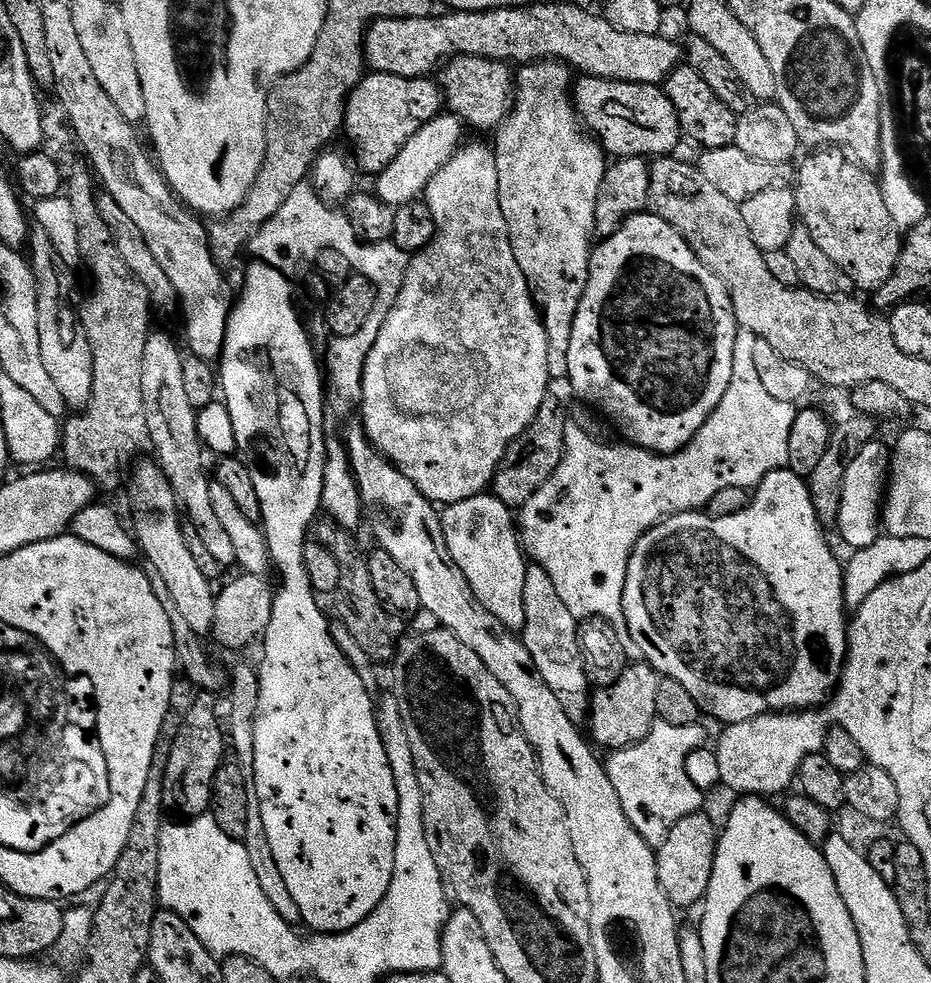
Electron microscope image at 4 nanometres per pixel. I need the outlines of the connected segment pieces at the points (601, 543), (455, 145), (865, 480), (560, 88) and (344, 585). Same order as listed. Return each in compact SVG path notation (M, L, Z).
M743 330L737 331L736 341L734 342L734 374L730 374L730 386L726 386L726 394L722 394L722 402L718 402L718 406L712 411L708 421L700 427L698 434L686 447L671 454L647 452L645 448L637 448L635 446L615 448L612 444L603 444L602 441L595 440L595 438L591 436L593 434L591 431L579 428L574 422L569 423L568 429L566 430L566 438L564 439L564 457L558 466L558 470L554 470L552 477L537 490L534 498L530 498L530 502L526 502L523 508L519 509L518 535L522 541L522 547L525 553L530 557L531 563L550 576L550 582L554 582L555 588L558 589L558 595L562 597L562 602L566 602L566 610L570 610L570 614L574 614L577 621L589 620L590 618L602 618L606 622L610 622L610 626L614 626L614 630L618 633L618 639L622 641L622 650L626 650L629 661L640 662L644 660L642 650L638 650L634 638L630 638L630 630L626 626L626 614L624 613L626 570L628 569L628 563L630 562L632 551L638 542L638 538L642 538L642 534L646 534L651 528L658 526L664 520L669 520L672 516L677 516L683 512L707 509L711 499L714 498L719 491L731 487L742 487L747 490L755 489L757 484L761 484L762 481L764 481L766 474L770 474L779 468L787 468L788 466L790 426L794 426L794 418L796 417L798 408L797 405L791 404L790 402L778 402L778 398L773 398L772 395L763 388L762 381L758 378L758 370L754 367L754 342L756 340L754 334Z
M441 114L426 122L426 126L422 126L422 130L418 130L418 134L414 134L406 146L402 146L402 154L398 154L398 158L394 158L394 162L390 162L390 166L386 166L386 170L375 177L376 199L394 209L419 201L427 193L428 183L434 174L438 174L438 170L442 170L442 166L446 166L446 162L450 162L450 158L454 158L454 154L465 143L464 132L466 125L451 114Z
M874 438L850 462L850 470L846 470L846 482L842 482L842 510L838 510L835 527L840 528L840 536L849 544L849 549L874 546L874 542L882 534L882 505L886 499L886 485L890 479L890 465L892 454L889 445L879 444L879 439Z
M542 60L525 64L515 73L514 83L516 85L516 99L508 117L500 124L494 133L494 151L496 153L496 165L498 166L498 202L502 206L502 218L506 218L506 226L510 234L510 242L514 246L514 258L532 286L532 295L544 317L544 329L546 330L546 362L548 363L548 374L553 381L563 381L568 374L568 359L570 358L570 334L574 330L574 318L578 314L578 306L582 302L582 294L586 290L588 281L588 264L592 261L592 249L594 247L594 227L596 219L594 210L598 202L598 189L602 186L602 178L606 174L609 161L606 153L595 139L582 127L579 116L576 115L574 103L574 72L567 64L558 60Z
M321 519L318 524L321 532L318 539L321 544L327 544L338 562L338 586L330 597L330 603L336 607L336 616L341 625L354 634L354 642L362 646L362 650L372 659L373 665L387 665L395 657L398 636L392 633L393 617L388 615L382 602L378 602L378 594L374 590L374 581L370 579L367 559L359 556L354 549L348 548L345 533L337 528L333 520Z

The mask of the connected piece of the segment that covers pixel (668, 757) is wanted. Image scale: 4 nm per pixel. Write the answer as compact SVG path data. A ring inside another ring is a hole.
M657 719L650 734L646 734L642 742L628 748L617 748L609 755L612 757L606 760L614 794L618 794L618 802L622 802L626 818L630 818L630 826L638 830L638 834L653 850L666 842L670 830L674 830L682 818L705 807L705 793L694 786L694 782L690 782L690 774L686 774L688 755L695 748L705 747L704 727L703 723L670 726L670 722Z

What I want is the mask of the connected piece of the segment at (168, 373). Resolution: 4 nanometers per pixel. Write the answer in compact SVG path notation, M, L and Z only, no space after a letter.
M149 331L146 350L142 350L142 402L146 406L146 426L150 426L151 451L156 452L155 463L159 464L166 474L187 523L192 524L194 530L198 530L198 538L202 538L206 550L210 550L214 562L218 562L221 569L228 570L228 567L236 564L236 555L234 545L220 519L216 517L210 499L212 482L210 468L204 465L206 449L198 434L198 409L190 406L182 379L185 353L182 348L180 352L170 333L156 331Z

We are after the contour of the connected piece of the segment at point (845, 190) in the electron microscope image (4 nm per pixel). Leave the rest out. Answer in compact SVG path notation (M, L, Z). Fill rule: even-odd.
M816 150L804 160L794 183L796 193L796 215L799 223L810 230L810 238L845 276L852 279L857 289L872 294L883 286L895 270L902 245L902 232L892 220L892 209L886 206L877 177L867 168L861 168L855 160L840 150Z

